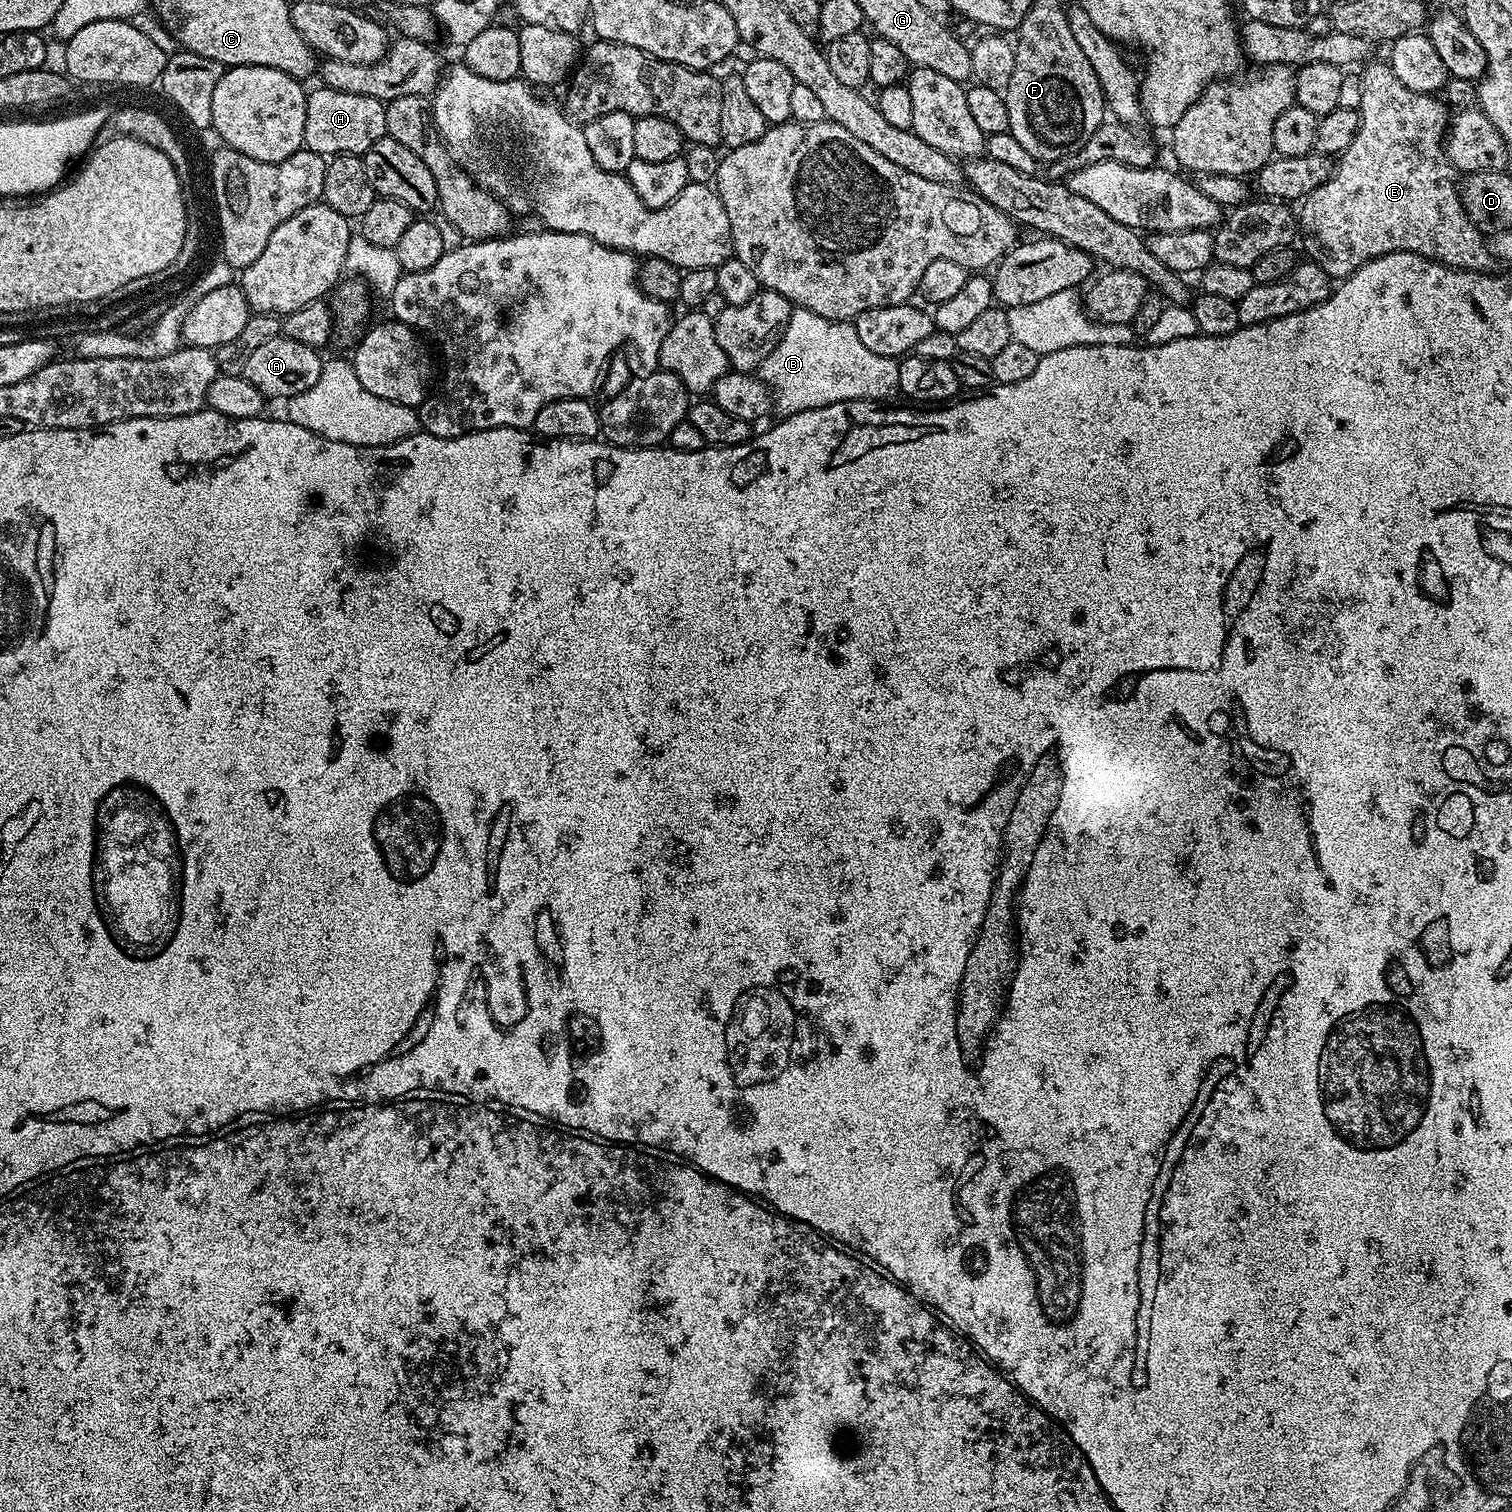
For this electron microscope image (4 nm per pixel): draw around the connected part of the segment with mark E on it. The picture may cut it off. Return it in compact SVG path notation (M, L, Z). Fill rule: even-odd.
M1387 62L1371 64L1369 63L1363 69L1365 72L1361 71L1359 73L1360 85L1362 86L1362 102L1358 109L1360 121L1350 146L1346 146L1346 150L1341 152L1335 161L1332 177L1326 182L1322 182L1322 186L1318 186L1318 190L1314 190L1311 194L1304 197L1299 205L1299 208L1301 207L1300 212L1298 208L1298 232L1301 237L1304 235L1304 248L1312 255L1309 256L1311 263L1322 266L1322 270L1326 270L1328 277L1336 282L1344 280L1350 274L1354 274L1366 262L1391 252L1413 252L1419 256L1437 260L1438 263L1444 264L1448 268L1461 268L1467 272L1489 271L1493 267L1491 264L1494 263L1494 257L1489 248L1489 241L1486 239L1485 233L1481 232L1474 222L1470 222L1470 218L1460 201L1458 173L1449 164L1448 156L1444 153L1444 138L1450 119L1449 105L1435 95L1426 92L1415 92L1406 86L1402 86L1402 82L1398 82L1398 78L1392 72L1391 64Z

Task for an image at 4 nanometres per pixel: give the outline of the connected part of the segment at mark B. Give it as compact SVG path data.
M793 307L790 322L774 350L766 354L760 364L758 375L760 381L772 393L775 411L784 416L793 416L802 410L814 410L822 406L830 406L834 402L850 402L851 400L887 401L887 396L896 396L899 363L893 357L874 354L858 338L855 323L842 320L827 320L805 308Z

